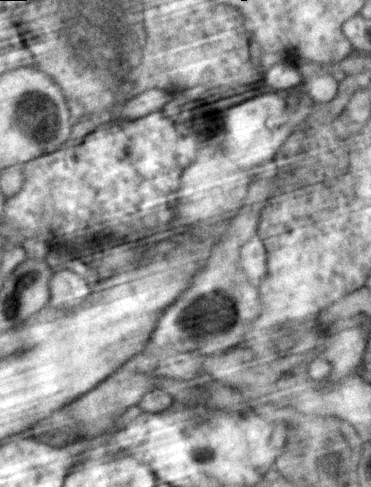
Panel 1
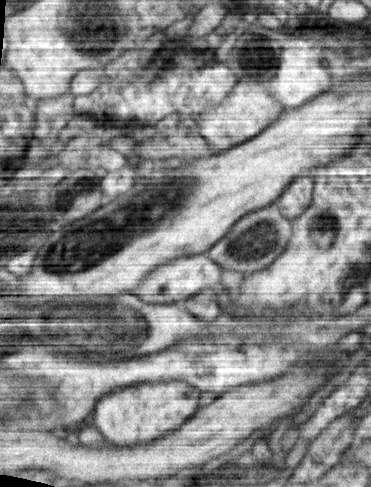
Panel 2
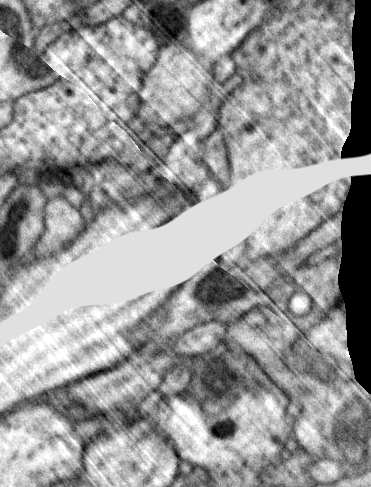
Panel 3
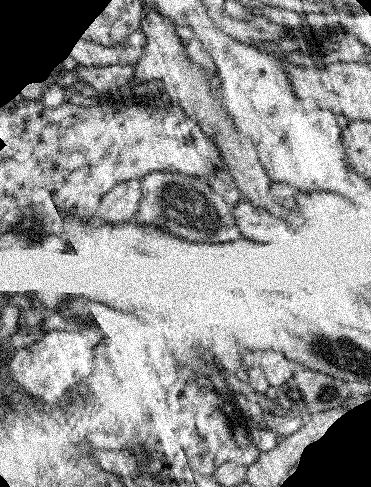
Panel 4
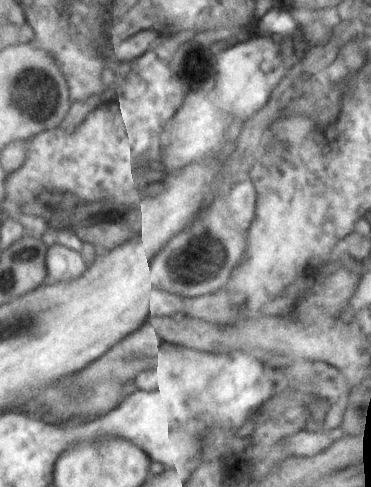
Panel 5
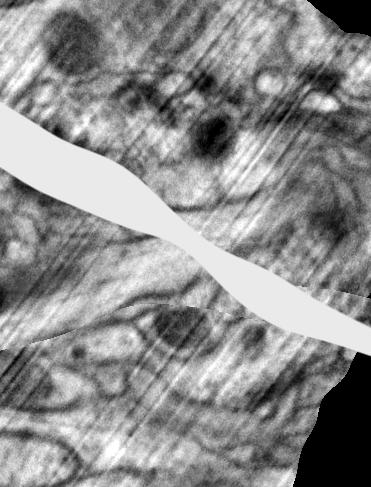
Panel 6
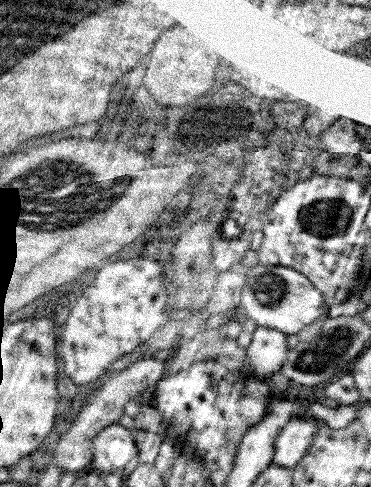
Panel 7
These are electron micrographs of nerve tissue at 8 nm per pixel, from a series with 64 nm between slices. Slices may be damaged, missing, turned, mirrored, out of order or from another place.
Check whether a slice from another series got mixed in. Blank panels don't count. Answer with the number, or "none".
7

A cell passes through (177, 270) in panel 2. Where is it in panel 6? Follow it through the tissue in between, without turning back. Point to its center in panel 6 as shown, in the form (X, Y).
(119, 343)

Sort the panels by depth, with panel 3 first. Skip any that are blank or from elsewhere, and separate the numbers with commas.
3, 1, 5, 4, 6, 2

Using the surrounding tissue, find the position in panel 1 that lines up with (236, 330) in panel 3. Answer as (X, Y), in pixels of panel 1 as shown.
(222, 363)

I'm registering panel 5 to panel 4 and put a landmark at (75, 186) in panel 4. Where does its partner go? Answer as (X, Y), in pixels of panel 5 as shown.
(282, 185)

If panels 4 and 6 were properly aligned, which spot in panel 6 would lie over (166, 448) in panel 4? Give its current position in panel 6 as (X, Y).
(142, 113)

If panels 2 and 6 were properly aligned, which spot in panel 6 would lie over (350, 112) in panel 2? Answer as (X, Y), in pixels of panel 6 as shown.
(288, 206)

